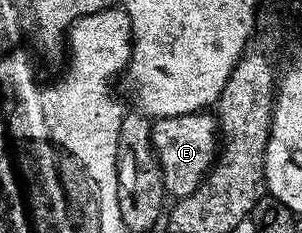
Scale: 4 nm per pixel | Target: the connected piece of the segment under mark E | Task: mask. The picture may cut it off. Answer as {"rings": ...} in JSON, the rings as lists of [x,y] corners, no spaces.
{"rings":[[[201,110],[191,112],[185,116],[162,116],[152,124],[152,146],[156,152],[156,157],[160,161],[161,170],[164,174],[164,190],[172,191],[167,195],[173,197],[175,192],[186,192],[191,194],[208,175],[212,165],[218,159],[218,129],[216,126],[216,117],[211,111]]]}

